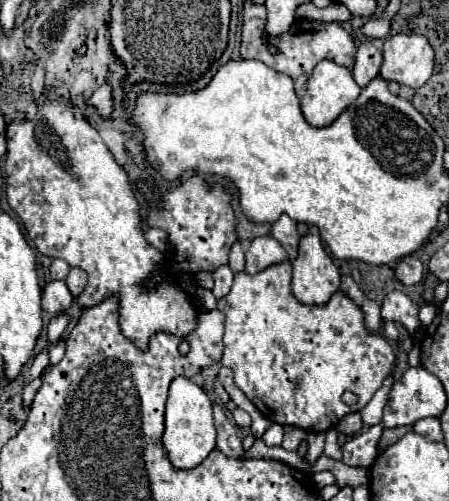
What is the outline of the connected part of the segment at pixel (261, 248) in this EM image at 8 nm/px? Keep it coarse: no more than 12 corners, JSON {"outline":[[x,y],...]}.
{"outline":[[271,235],[255,237],[245,271],[253,275],[287,259]]}

